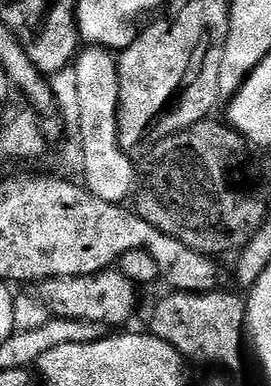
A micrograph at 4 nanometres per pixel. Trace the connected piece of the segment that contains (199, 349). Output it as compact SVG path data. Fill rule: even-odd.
M218 288L210 293L206 294L196 294L196 293L182 293L180 291L171 291L169 295L164 297L156 306L152 318L150 320L150 326L148 326L149 331L155 335L156 338L161 339L164 343L170 344L175 350L179 351L184 357L192 358L192 356L200 356L206 358L212 362L216 362L230 370L238 369L242 364L242 344L244 348L244 343L246 340L246 329L248 320L248 301L245 295L238 295L234 292L228 292L223 290L223 288Z

